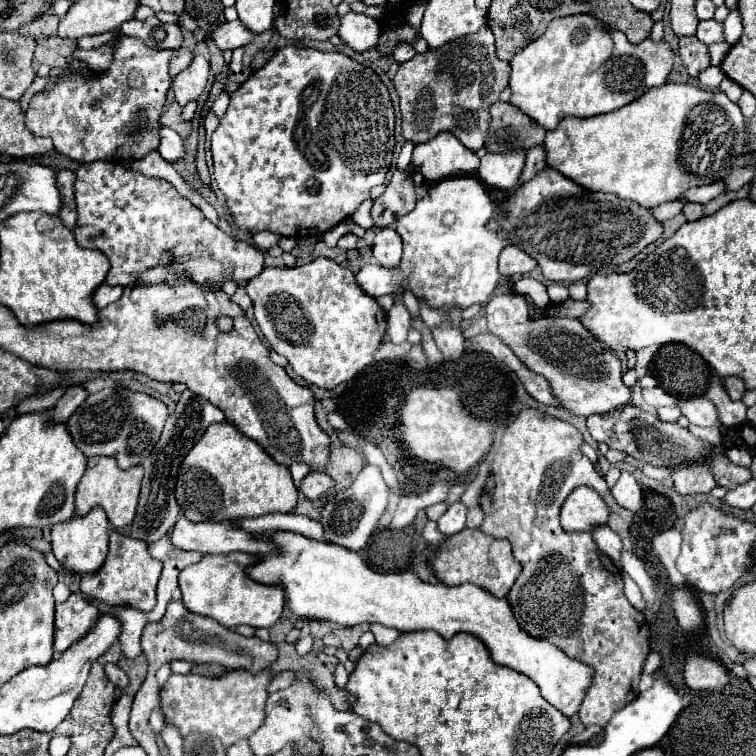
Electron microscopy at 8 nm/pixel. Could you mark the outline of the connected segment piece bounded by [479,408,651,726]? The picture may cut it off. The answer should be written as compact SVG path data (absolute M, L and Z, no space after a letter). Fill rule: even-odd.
M533 408L521 410L515 422L505 430L499 452L495 454L491 474L485 482L479 500L479 506L485 512L485 520L479 530L483 530L483 534L487 536L509 540L513 548L513 558L523 566L519 578L509 592L509 604L521 630L525 630L533 638L549 640L551 644L563 648L569 658L593 668L593 682L577 714L585 726L605 726L613 712L627 706L639 694L639 676L651 650L651 634L645 616L635 610L623 594L619 568L609 556L605 556L597 548L591 534L567 534L561 528L559 510L563 506L563 500L577 486L593 486L599 494L609 490L603 476L595 470L593 462L581 452L581 444L583 438L579 430L571 424Z

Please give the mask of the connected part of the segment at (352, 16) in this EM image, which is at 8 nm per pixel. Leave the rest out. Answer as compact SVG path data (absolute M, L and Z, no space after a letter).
M349 12L347 16L341 18L341 26L337 34L351 50L365 52L377 44L379 28L381 28L379 22L373 20L371 16Z

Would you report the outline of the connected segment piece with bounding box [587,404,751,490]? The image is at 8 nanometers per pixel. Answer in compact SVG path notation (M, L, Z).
M623 404L609 412L587 416L587 428L597 442L605 442L609 448L621 450L627 456L631 456L639 462L651 464L651 466L677 468L683 464L703 460L709 464L709 470L711 470L717 486L723 486L727 490L751 480L749 468L741 468L741 466L735 466L733 462L729 462L723 446L713 446L705 440L699 440L687 428L681 428L677 422L663 422L655 414L649 414L633 404Z

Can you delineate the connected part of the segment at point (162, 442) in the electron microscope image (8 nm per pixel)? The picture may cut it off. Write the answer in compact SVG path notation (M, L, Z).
M185 390L181 394L175 410L169 414L169 418L165 422L165 428L163 428L159 442L155 444L155 448L151 450L147 460L143 462L145 478L141 484L137 514L135 514L135 520L131 524L131 532L129 532L131 538L153 544L171 532L171 528L175 526L175 520L181 514L181 508L179 508L177 498L175 498L175 484L177 484L179 466L181 466L183 458L189 454L189 450L201 440L207 426L213 422L223 422L223 420L225 420L225 414L219 408L215 408L209 400L193 394L191 390Z

